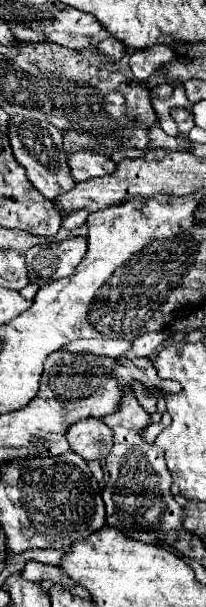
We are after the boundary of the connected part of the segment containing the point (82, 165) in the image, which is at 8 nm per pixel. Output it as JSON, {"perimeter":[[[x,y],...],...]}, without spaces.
{"perimeter":[[[75,152],[69,156],[69,168],[73,170],[73,178],[77,182],[85,182],[91,178],[101,178],[115,172],[115,162],[111,156],[91,154],[91,152]]]}

